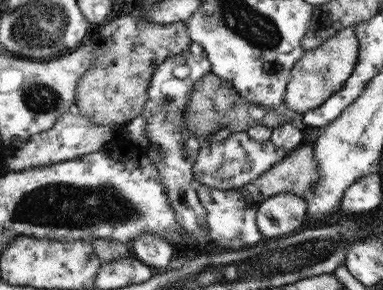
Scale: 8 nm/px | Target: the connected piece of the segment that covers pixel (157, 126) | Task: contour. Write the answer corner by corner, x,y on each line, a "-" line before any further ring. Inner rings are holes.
191,43
184,53
169,56
163,63
157,66
148,89
148,101
141,116
144,117
147,128
145,135
151,147
157,147
160,151
161,161
156,168
160,173
160,179
164,183
165,195
169,196
169,203
176,211
179,226
190,233
194,239
208,241
206,232
206,218
208,210
200,203
192,187
193,165
197,163
197,157
201,153
202,142
195,134
191,134
183,124
184,111
191,98
193,86
204,75
211,72
211,64
205,50
198,43

